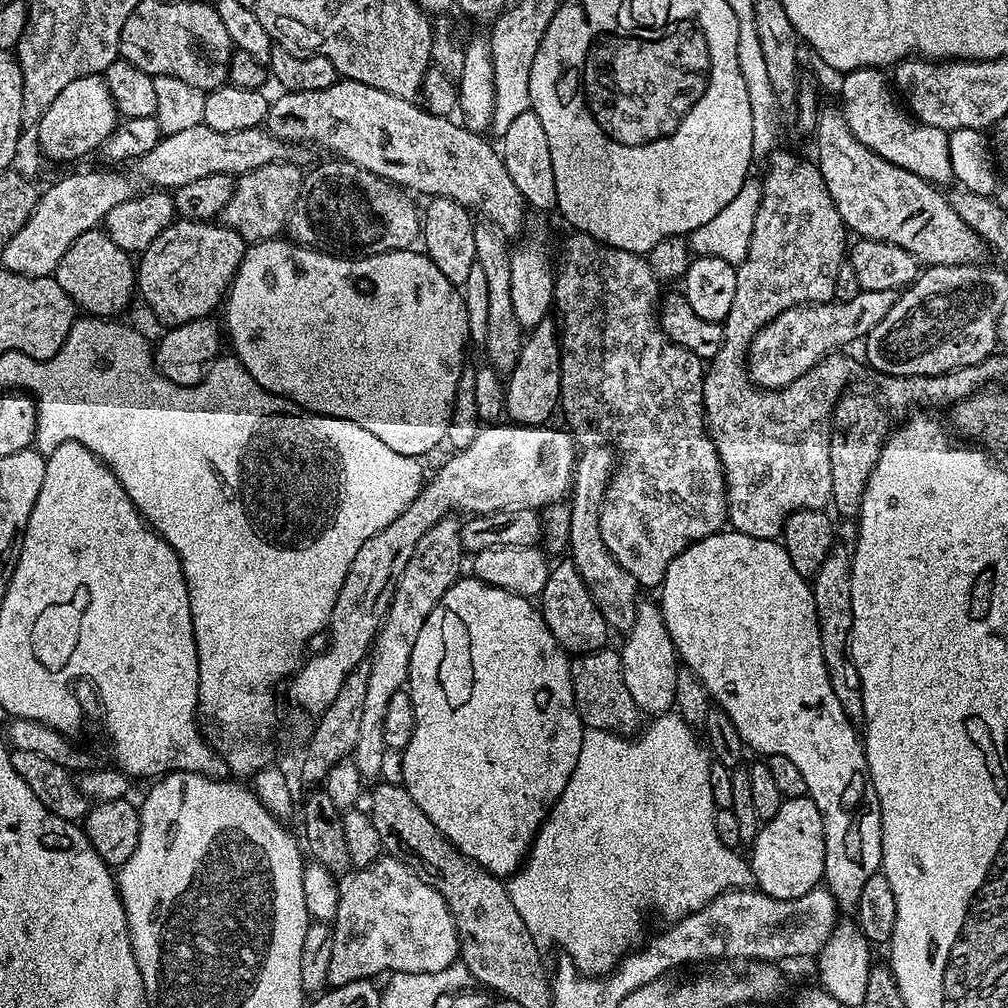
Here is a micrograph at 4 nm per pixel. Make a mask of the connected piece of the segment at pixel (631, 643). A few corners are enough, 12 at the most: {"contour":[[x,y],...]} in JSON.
{"contour":[[659,603],[619,649],[641,713],[671,713],[681,665]]}

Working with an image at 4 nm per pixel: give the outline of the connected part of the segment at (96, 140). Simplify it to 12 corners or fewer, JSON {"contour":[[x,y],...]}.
{"contour":[[100,76],[74,78],[34,129],[52,160],[95,153],[118,113]]}

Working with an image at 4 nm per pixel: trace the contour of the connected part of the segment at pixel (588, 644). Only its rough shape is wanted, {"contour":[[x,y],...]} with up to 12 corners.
{"contour":[[559,561],[538,597],[569,654],[596,652],[610,629],[578,566]]}

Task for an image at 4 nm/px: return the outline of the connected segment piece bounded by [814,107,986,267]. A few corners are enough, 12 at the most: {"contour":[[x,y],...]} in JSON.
{"contour":[[819,111],[815,163],[861,239],[927,267],[983,261],[947,195]]}

